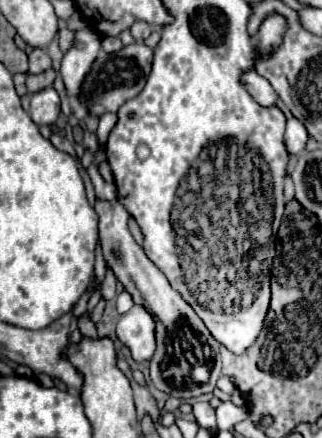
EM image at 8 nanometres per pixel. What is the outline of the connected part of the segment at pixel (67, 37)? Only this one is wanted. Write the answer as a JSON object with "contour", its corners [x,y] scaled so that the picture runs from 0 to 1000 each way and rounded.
{"contour":[[[186,48],[186,53],[180,53],[180,89],[186,89],[186,112],[193,112],[193,116],[211,116],[211,107],[224,103],[230,75],[211,66],[205,48]]]}

